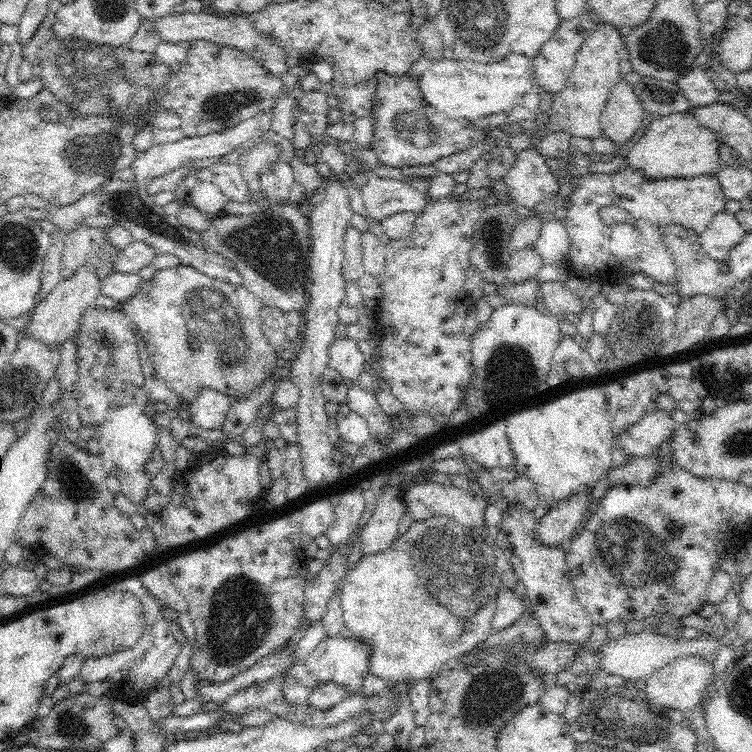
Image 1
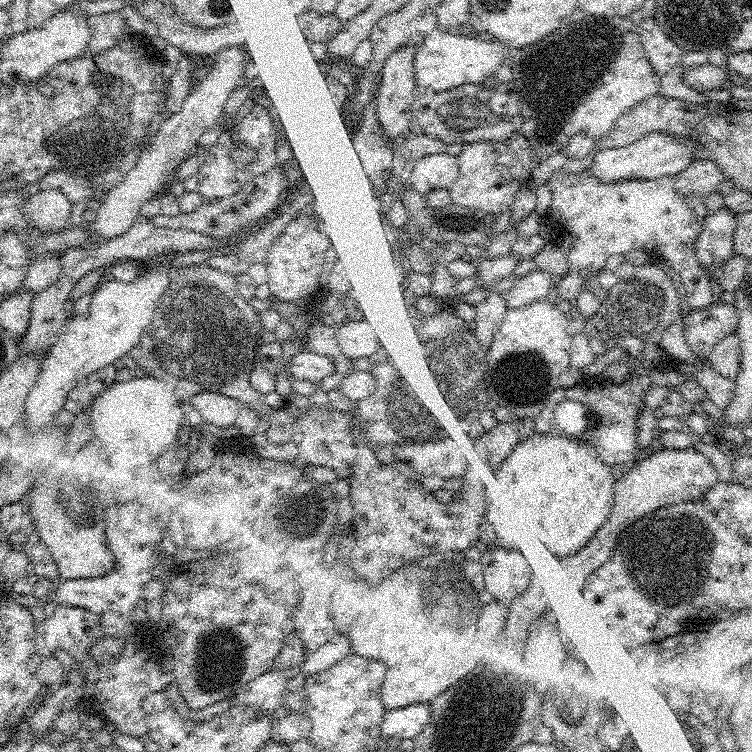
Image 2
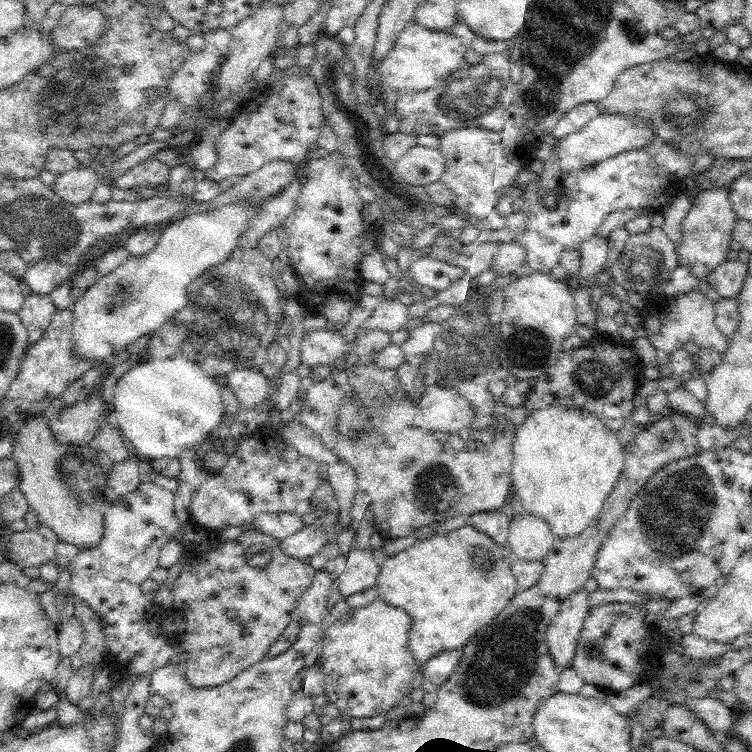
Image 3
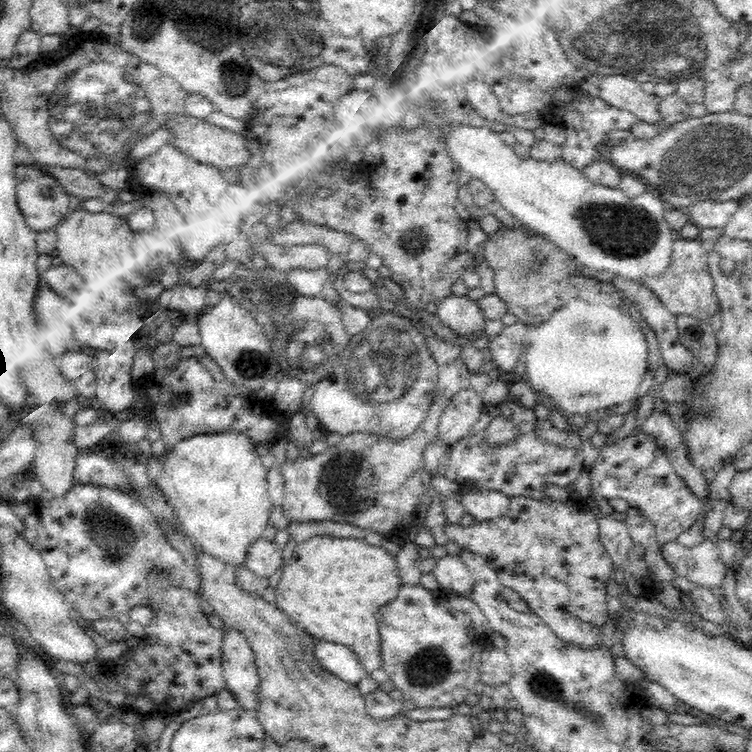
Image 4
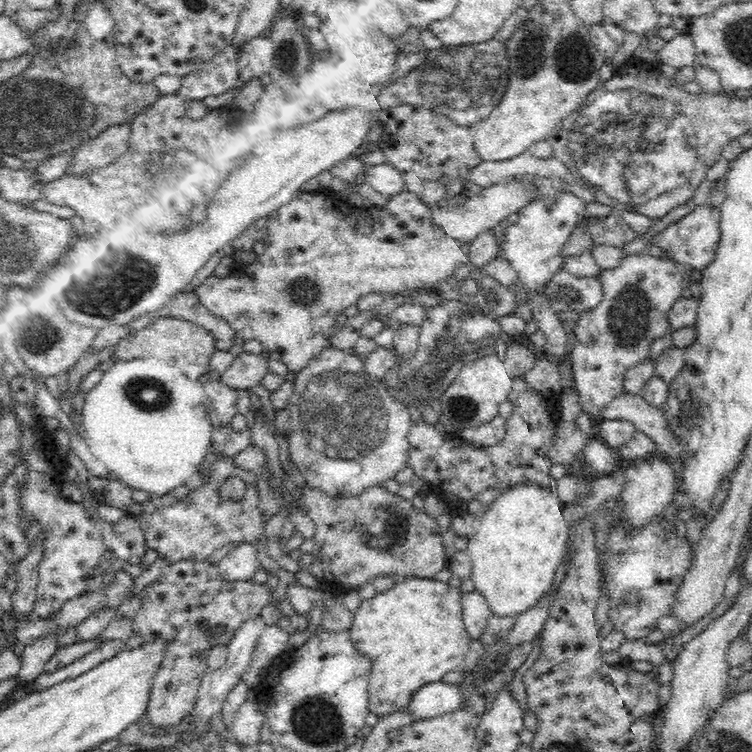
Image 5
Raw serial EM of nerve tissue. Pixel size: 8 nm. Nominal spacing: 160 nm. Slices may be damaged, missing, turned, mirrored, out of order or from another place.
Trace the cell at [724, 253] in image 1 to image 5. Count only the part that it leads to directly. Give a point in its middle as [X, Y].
[617, 336]

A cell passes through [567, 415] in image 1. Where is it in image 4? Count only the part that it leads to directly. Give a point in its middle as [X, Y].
[215, 482]

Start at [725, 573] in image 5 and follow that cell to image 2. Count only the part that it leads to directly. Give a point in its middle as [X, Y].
[745, 638]

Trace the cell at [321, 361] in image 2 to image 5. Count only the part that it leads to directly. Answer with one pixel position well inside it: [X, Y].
[247, 371]

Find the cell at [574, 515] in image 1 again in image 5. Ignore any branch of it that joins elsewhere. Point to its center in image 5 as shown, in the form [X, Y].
[476, 611]

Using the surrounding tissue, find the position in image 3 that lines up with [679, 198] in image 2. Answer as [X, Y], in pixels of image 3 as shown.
[677, 158]

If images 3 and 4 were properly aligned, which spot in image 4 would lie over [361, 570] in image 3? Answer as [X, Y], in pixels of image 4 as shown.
[432, 561]

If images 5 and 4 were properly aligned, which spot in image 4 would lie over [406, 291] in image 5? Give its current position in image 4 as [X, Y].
[312, 247]

